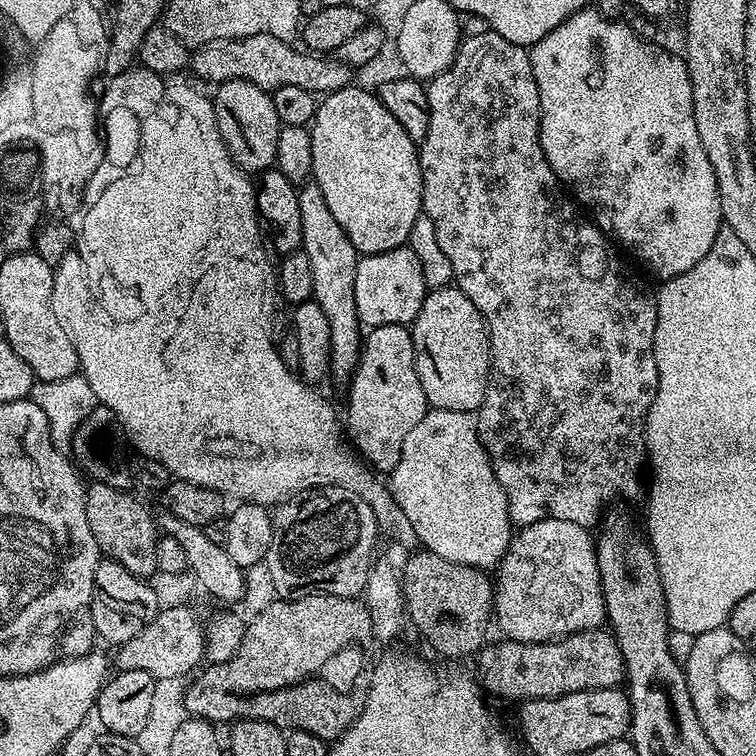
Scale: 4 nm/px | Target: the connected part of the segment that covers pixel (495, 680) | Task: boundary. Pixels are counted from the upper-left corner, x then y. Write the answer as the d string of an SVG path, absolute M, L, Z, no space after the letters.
M608 630L572 633L559 640L523 644L521 641L500 638L497 644L485 643L478 653L480 676L478 683L489 697L501 696L504 700L552 700L555 696L574 694L582 690L595 688L614 688L623 685L626 680L622 650L616 637Z

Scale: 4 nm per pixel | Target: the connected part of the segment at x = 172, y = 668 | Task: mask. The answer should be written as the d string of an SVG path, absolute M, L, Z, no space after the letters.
M185 606L157 612L142 631L130 638L130 642L115 649L115 667L122 672L146 670L146 674L153 676L157 682L176 680L187 672L195 673L201 667L200 660L205 659L206 628L203 623L200 625L199 618L190 609L191 607Z

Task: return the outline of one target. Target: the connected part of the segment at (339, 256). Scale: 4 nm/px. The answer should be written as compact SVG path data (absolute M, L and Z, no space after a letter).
M308 182L298 191L298 210L302 210L302 251L310 258L310 271L314 277L312 299L322 306L326 322L330 322L331 375L347 381L356 371L362 347L362 325L354 306L354 274L358 253L350 242L346 230L338 226L322 190L315 182Z

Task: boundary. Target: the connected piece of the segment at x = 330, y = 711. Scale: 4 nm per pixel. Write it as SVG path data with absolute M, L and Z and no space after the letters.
M324 592L273 601L247 621L240 649L228 661L209 663L208 669L195 673L196 681L184 692L184 708L188 711L185 713L198 720L210 720L217 726L243 719L265 720L282 730L309 732L326 742L335 742L362 714L372 686L374 637L370 610L363 599L328 596Z

